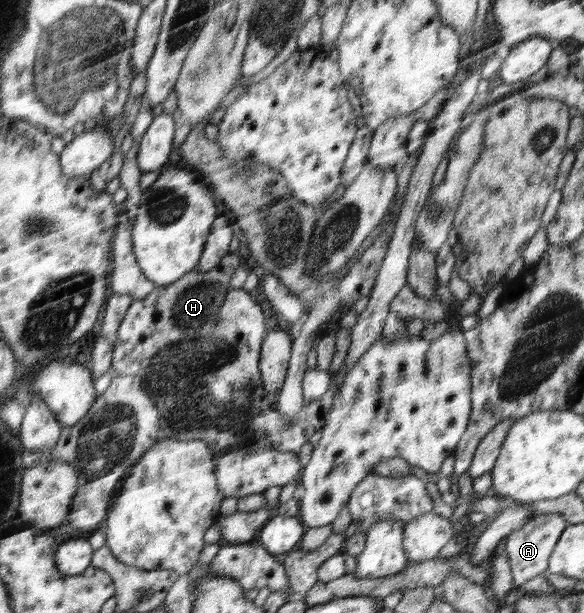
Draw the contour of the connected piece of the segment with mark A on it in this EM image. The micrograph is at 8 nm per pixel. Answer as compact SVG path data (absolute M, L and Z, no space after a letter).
M559 513L536 515L522 528L517 528L507 536L501 550L507 553L507 561L511 568L512 580L516 587L528 582L535 576L542 575L548 568L549 558L562 534L567 527L564 516Z

